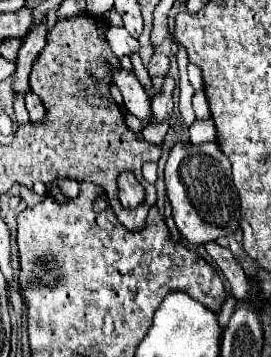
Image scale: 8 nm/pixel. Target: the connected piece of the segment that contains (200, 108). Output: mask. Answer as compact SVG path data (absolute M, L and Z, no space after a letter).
M200 90L194 94L192 98L192 106L194 106L194 112L196 112L196 118L198 120L206 120L210 118L210 110L208 110L208 102L206 102L206 94Z

